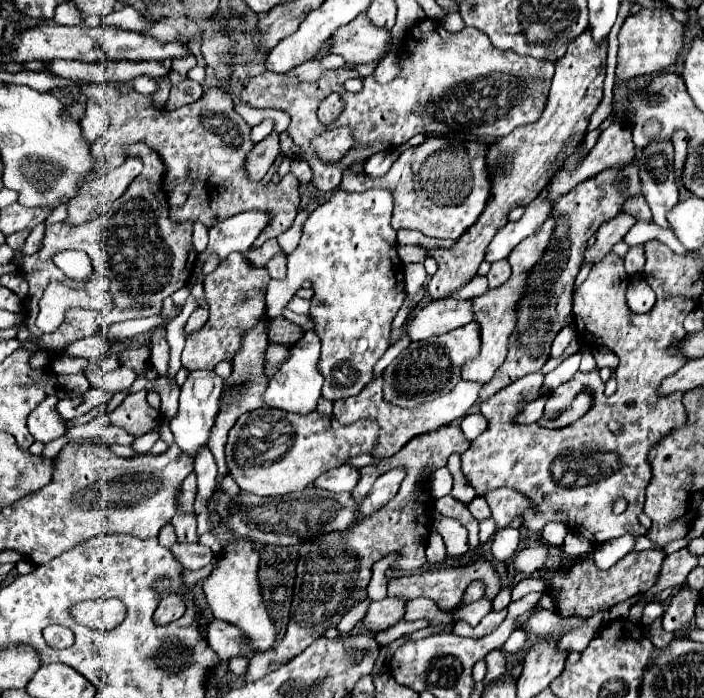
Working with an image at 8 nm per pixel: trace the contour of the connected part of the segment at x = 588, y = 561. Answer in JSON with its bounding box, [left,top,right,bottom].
[539,548,663,617]

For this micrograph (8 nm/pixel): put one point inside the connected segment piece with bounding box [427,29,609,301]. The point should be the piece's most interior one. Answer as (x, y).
(521, 163)

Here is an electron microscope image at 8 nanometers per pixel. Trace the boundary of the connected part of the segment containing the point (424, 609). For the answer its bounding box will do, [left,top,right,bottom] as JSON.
[403,599,453,623]

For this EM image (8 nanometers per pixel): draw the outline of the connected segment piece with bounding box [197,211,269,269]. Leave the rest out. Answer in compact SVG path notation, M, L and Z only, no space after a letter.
M243 211L209 229L209 243L207 249L199 253L197 269L201 269L211 255L217 255L223 261L233 251L245 253L253 245L261 229L267 225L267 221L269 221L267 213Z

